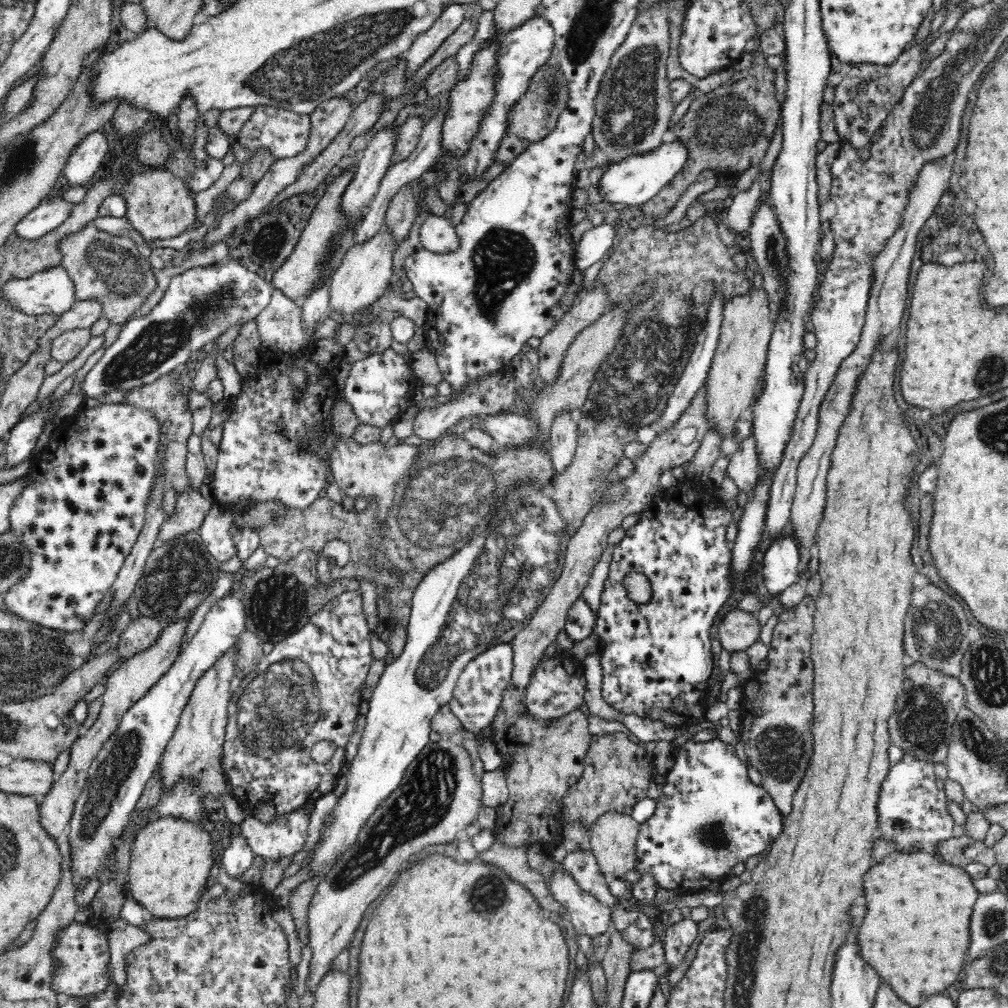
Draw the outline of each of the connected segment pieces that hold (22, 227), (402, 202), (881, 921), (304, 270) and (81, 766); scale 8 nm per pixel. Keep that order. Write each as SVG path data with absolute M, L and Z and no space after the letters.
M59 187L48 198L43 199L18 222L14 232L28 240L36 240L58 228L70 216L74 206L66 200L60 200L63 189L64 187Z
M408 182L394 194L385 214L385 224L397 236L398 243L410 232L416 218L415 211L414 192Z
M894 851L890 853L890 856L886 855L881 862L872 864L872 868L864 874L864 892L866 892L866 902L868 902L868 912L864 916L864 922L860 924L858 928L858 946L860 946L860 954L862 958L878 972L880 980L886 982L888 986L892 986L892 990L900 996L902 1001L906 1004L917 1007L924 1004L932 994L936 992L942 992L946 990L950 984L956 982L958 978L958 972L960 972L960 962L964 958L964 952L966 952L966 946L970 944L970 938L968 938L968 922L970 922L970 914L972 914L972 906L978 898L978 890L974 888L974 883L970 880L970 875L962 868L952 865L948 862L944 864L938 861L936 855L930 853L916 851L911 853L904 853L900 851Z
M354 167L345 171L345 175L338 176L331 182L324 195L318 201L312 216L308 219L308 224L304 227L301 237L295 246L294 252L276 270L271 280L274 289L280 289L292 301L301 303L309 291L313 290L316 282L320 278L332 276L336 267L340 266L346 250L355 242L352 231L346 229L346 220L342 219L340 213L340 198L352 180Z
M182 619L163 627L160 638L144 652L139 652L129 659L122 660L117 670L105 680L105 690L102 695L103 704L96 722L88 728L84 736L78 736L70 749L68 770L52 784L52 789L44 795L42 804L39 805L40 824L48 835L56 840L68 826L75 810L76 800L85 788L91 762L97 757L104 743L118 728L122 715L152 688L177 659L182 634L186 630L188 619Z

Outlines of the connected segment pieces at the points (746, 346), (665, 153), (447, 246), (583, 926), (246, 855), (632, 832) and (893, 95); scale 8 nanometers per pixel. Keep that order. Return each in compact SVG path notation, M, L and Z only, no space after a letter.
M764 286L751 290L750 294L736 296L726 303L720 338L707 376L708 425L710 429L720 429L725 438L732 434L738 419L747 415L765 368L768 342L773 332L772 310Z
M667 137L654 150L642 154L630 154L620 162L612 162L601 177L598 192L605 201L623 205L643 205L656 196L684 168L688 160L688 149L679 138Z
M432 213L419 228L420 247L430 252L446 254L458 250L461 240L448 219Z
M558 867L548 884L555 900L567 911L570 929L596 938L612 930L612 907L600 903Z
M242 830L240 836L226 839L228 845L222 856L222 867L231 878L238 879L240 874L244 874L250 868L256 854L242 835Z
M608 812L598 819L592 830L589 830L590 850L598 863L598 868L608 880L623 879L626 872L635 870L639 863L637 846L640 825L630 815Z
M912 44L896 60L888 66L873 64L850 65L843 71L843 79L835 87L833 111L835 125L840 135L840 143L848 140L854 148L863 148L868 144L870 136L880 128L880 124L890 114L892 107L902 98L904 90L910 86L914 78L921 72L922 60L926 44Z

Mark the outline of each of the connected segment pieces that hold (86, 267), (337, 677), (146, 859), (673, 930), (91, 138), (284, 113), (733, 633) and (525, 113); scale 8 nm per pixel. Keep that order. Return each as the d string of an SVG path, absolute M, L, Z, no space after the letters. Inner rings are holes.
M94 221L88 222L76 232L64 234L58 240L56 247L58 247L56 251L60 251L60 264L69 272L70 278L76 285L76 297L79 300L100 299L100 303L104 304L103 315L110 325L124 325L128 322L157 288L156 277L150 263L140 254L136 243L128 236L117 237L100 230Z
M348 590L328 600L298 632L280 640L269 654L263 655L254 672L242 678L237 690L231 694L224 734L223 766L232 793L248 808L248 813L254 812L261 804L273 806L278 813L290 813L312 805L330 793L342 775L347 762L346 744L360 716L360 690L370 664L374 662L370 647L373 634L368 628L362 604L360 590ZM320 740L332 740L336 744L334 756L324 764L318 764L310 755L312 746Z
M164 817L148 822L146 826L135 836L135 840L130 849L130 864L125 873L128 894L138 901L142 907L157 920L177 921L188 917L197 910L198 902L208 884L210 869L214 867L212 850L212 833L204 829L200 823L184 821L184 819L174 817Z
M682 919L667 927L662 936L665 962L670 970L676 970L684 962L684 956L697 934L698 926L692 919Z
M100 128L99 130L94 130L94 132L86 134L86 138L82 138L72 148L72 152L70 152L68 160L66 160L63 168L63 176L67 180L65 187L76 188L79 186L87 189L91 186L90 182L93 179L93 175L99 168L104 156L106 156L106 152L108 152L108 138L106 138L104 129Z
M258 105L242 130L231 138L230 148L232 148L235 156L234 162L243 164L248 160L248 156L254 150L258 150L260 146L269 148L278 159L301 155L307 149L310 131L311 114L298 114L294 110L286 110L277 106Z
M737 608L726 613L717 629L721 647L731 653L750 648L758 640L762 627L757 614Z
M546 60L538 70L532 74L528 89L523 96L516 98L516 102L506 112L507 130L518 138L527 138L530 143L546 138L557 125L560 113L567 108L570 91L568 79L563 76L559 66L554 66Z

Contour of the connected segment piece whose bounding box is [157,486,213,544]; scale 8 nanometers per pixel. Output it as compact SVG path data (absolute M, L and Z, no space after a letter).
M190 486L176 495L176 507L162 523L157 538L158 544L188 532L199 531L213 506L210 498L203 498L200 492L194 491Z

